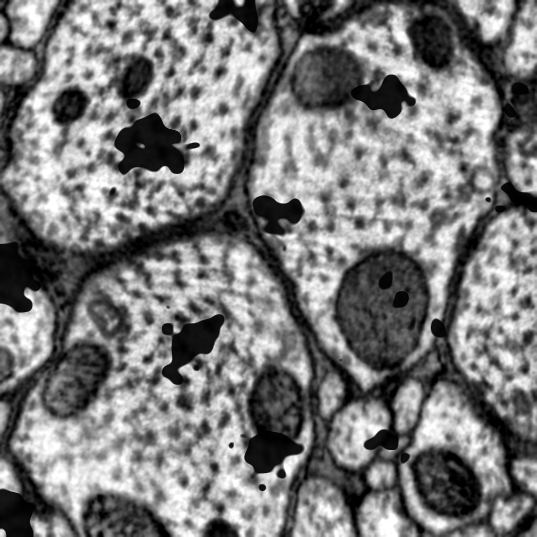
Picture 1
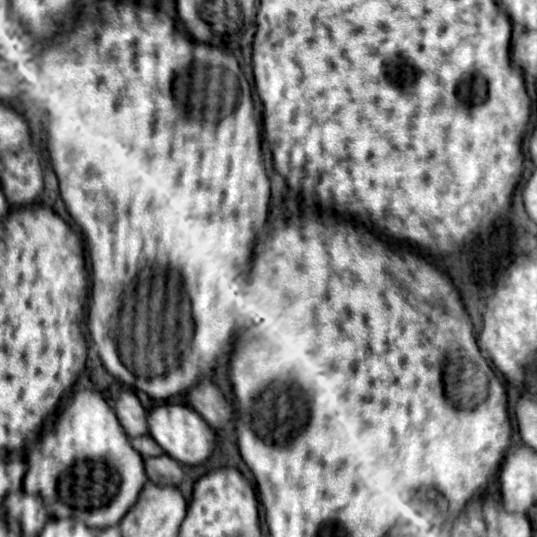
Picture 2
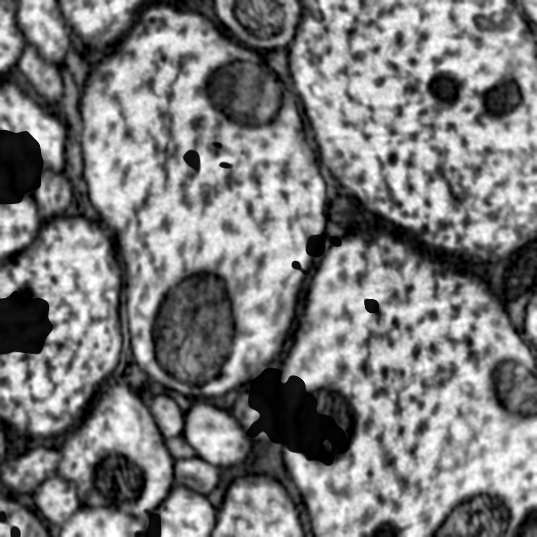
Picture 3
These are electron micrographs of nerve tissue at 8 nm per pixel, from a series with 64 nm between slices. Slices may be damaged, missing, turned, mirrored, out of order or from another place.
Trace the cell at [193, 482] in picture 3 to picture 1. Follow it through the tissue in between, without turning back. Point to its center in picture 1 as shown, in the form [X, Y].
[379, 475]

